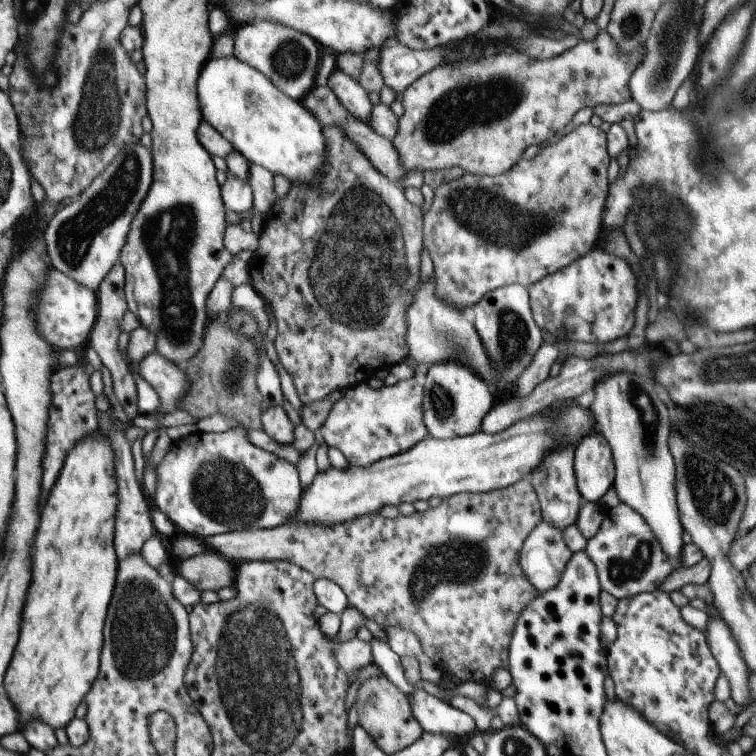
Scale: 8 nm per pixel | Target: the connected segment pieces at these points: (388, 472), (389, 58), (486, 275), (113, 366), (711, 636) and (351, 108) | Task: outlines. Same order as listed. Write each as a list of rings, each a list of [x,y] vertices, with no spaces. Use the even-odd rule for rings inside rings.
[[[573,402],[562,410],[560,426],[554,426],[547,415],[536,414],[530,418],[530,422],[516,422],[496,434],[488,434],[480,430],[465,437],[446,440],[428,436],[410,450],[373,462],[366,468],[352,463],[346,469],[338,469],[330,465],[327,470],[318,471],[313,483],[302,491],[295,518],[290,522],[331,527],[364,515],[374,515],[382,506],[398,507],[402,502],[414,504],[418,500],[430,500],[434,497],[447,499],[458,493],[487,493],[506,488],[522,478],[529,477],[535,466],[543,461],[543,456],[550,451],[555,451],[562,445],[576,446],[583,436],[596,431],[598,429],[596,418],[591,414],[590,409],[589,411],[586,412],[578,403]]]
[[[400,42],[380,48],[379,66],[383,83],[390,87],[397,96],[424,73],[430,72],[443,64],[445,46],[417,51],[409,49]]]
[[[587,123],[577,128],[570,127],[558,142],[543,146],[541,152],[531,160],[518,160],[516,164],[512,165],[512,168],[502,174],[490,176],[465,172],[460,179],[448,183],[443,182],[434,189],[432,207],[423,216],[423,246],[429,250],[433,262],[437,297],[457,309],[470,308],[494,289],[508,285],[530,286],[545,276],[572,264],[572,261],[592,252],[598,247],[601,225],[603,224],[603,208],[609,191],[608,164],[610,164],[610,156],[607,151],[607,133],[600,127]]]
[[[120,260],[110,269],[110,272],[105,276],[102,284],[99,286],[97,295],[98,301],[98,316],[95,322],[95,327],[90,333],[87,345],[94,348],[100,356],[100,360],[110,371],[113,380],[113,390],[116,398],[122,404],[124,412],[130,419],[134,419],[138,412],[138,403],[136,396],[136,384],[132,379],[132,373],[128,369],[129,362],[124,358],[122,350],[118,347],[118,338],[120,338],[120,322],[127,310],[127,302],[125,299],[125,270]]]
[[[712,618],[708,622],[708,644],[718,658],[720,670],[728,676],[732,698],[736,704],[748,704],[750,702],[750,690],[748,689],[747,664],[744,662],[742,653],[738,650],[734,638],[730,636],[728,626],[722,618]]]
[[[334,68],[328,77],[327,85],[351,115],[367,124],[373,104],[367,90],[358,81],[342,73],[338,68]]]

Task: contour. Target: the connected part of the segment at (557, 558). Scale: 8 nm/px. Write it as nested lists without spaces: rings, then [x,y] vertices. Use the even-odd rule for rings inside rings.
[[[541,518],[541,521],[536,525],[536,528],[525,540],[520,558],[518,558],[518,564],[523,568],[529,581],[539,592],[542,592],[554,588],[560,582],[566,565],[572,555],[573,552],[564,542],[563,532]]]

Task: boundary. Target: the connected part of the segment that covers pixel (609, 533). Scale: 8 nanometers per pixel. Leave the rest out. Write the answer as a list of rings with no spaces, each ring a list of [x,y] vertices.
[[[622,501],[609,508],[598,532],[587,540],[585,551],[596,565],[601,590],[618,600],[658,590],[661,582],[673,571],[669,556],[645,518]]]

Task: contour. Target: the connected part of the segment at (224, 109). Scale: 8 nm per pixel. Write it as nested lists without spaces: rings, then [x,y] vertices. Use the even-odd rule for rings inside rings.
[[[232,56],[208,60],[197,80],[197,99],[202,118],[212,125],[252,165],[260,165],[289,178],[292,185],[319,185],[327,155],[326,140],[319,120],[301,103],[285,95],[263,74]]]

